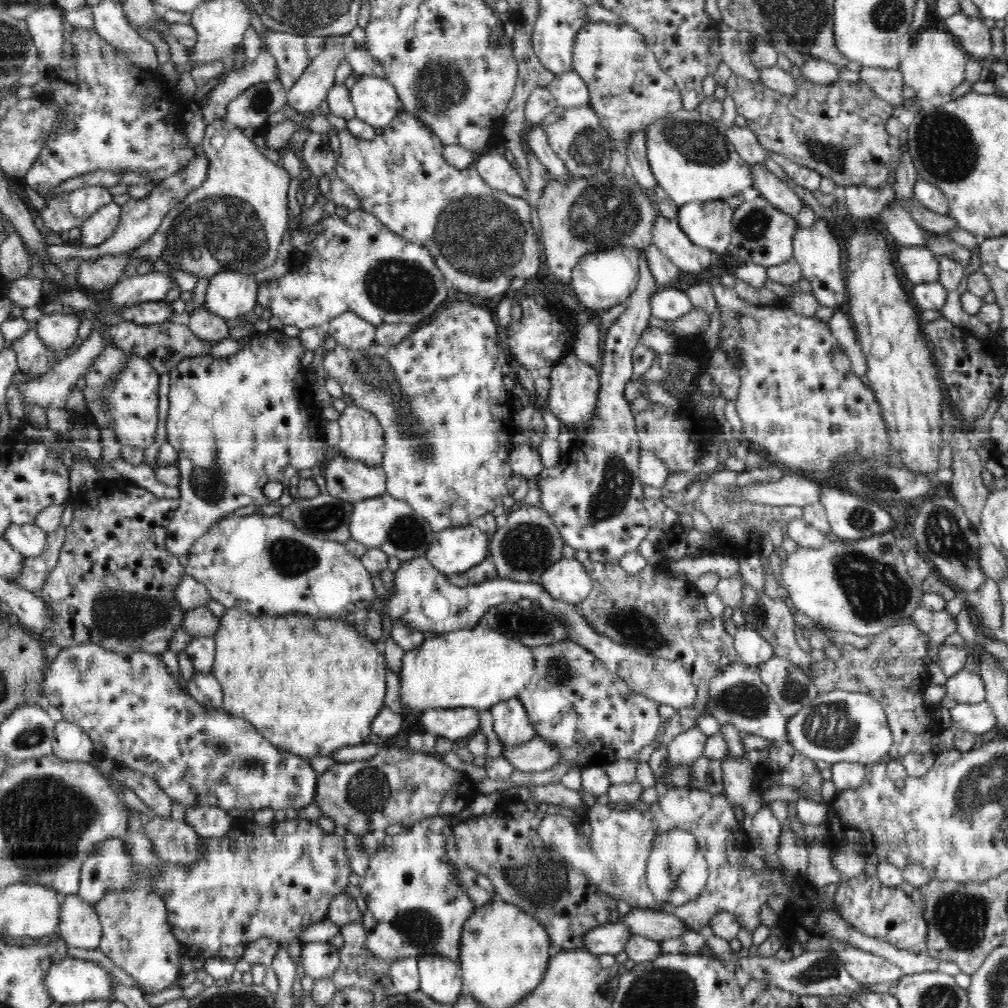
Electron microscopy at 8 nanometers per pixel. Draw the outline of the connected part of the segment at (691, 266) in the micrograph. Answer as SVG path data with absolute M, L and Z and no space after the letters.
M659 214L652 227L653 245L686 273L698 274L716 260L708 248L694 244L680 228L677 219Z

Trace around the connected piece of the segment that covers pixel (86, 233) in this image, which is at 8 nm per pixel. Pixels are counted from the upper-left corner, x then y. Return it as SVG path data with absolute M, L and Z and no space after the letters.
M114 201L96 210L88 220L82 222L81 236L76 243L81 246L100 246L108 238L112 238L120 224L121 210L122 207Z

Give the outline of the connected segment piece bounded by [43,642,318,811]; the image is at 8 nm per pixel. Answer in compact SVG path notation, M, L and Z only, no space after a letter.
M93 642L70 646L66 650L60 650L56 658L47 665L43 692L49 700L49 704L61 710L64 721L74 723L86 732L86 735L94 743L95 750L104 752L106 757L113 758L114 761L118 760L123 766L140 771L143 775L154 779L171 799L176 799L176 801L186 807L208 805L224 809L225 811L232 808L257 811L258 809L268 807L276 811L280 809L285 810L286 808L304 808L304 806L313 803L318 773L312 769L312 765L308 763L307 758L272 745L258 731L254 730L252 726L248 726L248 722L244 722L244 720L240 720L240 718L236 718L224 710L216 710L215 708L208 710L204 708L190 696L187 690L180 688L178 680L169 675L168 669L160 656L148 654L141 650L132 652L132 654L114 654L111 650L106 650Z

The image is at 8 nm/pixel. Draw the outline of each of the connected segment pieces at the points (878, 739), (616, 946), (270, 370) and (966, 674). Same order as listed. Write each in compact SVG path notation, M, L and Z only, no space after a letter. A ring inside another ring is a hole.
M832 690L819 694L790 717L787 726L788 742L812 761L858 762L864 765L887 759L893 742L883 706L871 694Z
M620 922L612 925L600 925L599 928L588 932L585 937L586 952L595 956L618 955L625 950L627 943L633 938L633 932Z
M272 331L254 335L248 342L232 356L228 358L214 358L213 356L202 355L194 358L187 358L179 362L169 372L169 411L166 419L167 442L176 450L178 450L177 468L180 472L180 498L176 513L173 515L172 521L167 528L167 539L165 548L174 556L182 556L188 554L192 544L208 533L208 530L218 523L220 520L232 516L239 508L250 506L264 506L266 504L278 504L278 506L288 506L293 500L289 494L290 486L296 481L300 470L311 470L319 465L320 469L326 466L326 437L325 437L325 420L322 418L318 404L314 401L312 395L312 387L314 383L307 377L308 367L302 365L302 356L304 356L304 347L300 343L298 337L288 337L283 331ZM268 482L280 482L284 486L284 492L278 500L269 500L263 493L264 486Z
M964 669L947 678L947 696L957 703L979 703L986 698L986 689L978 672Z

